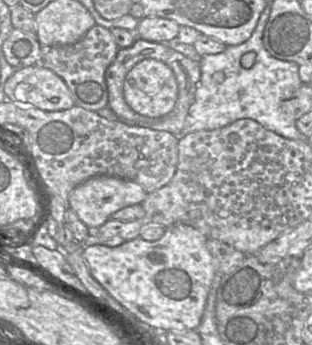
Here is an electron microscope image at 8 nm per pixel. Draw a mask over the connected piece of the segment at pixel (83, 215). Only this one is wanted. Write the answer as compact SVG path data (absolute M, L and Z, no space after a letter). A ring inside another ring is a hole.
M98 175L89 178L71 191L69 207L88 228L98 229L114 212L130 205L141 204L147 195L144 188L134 181L111 175Z

